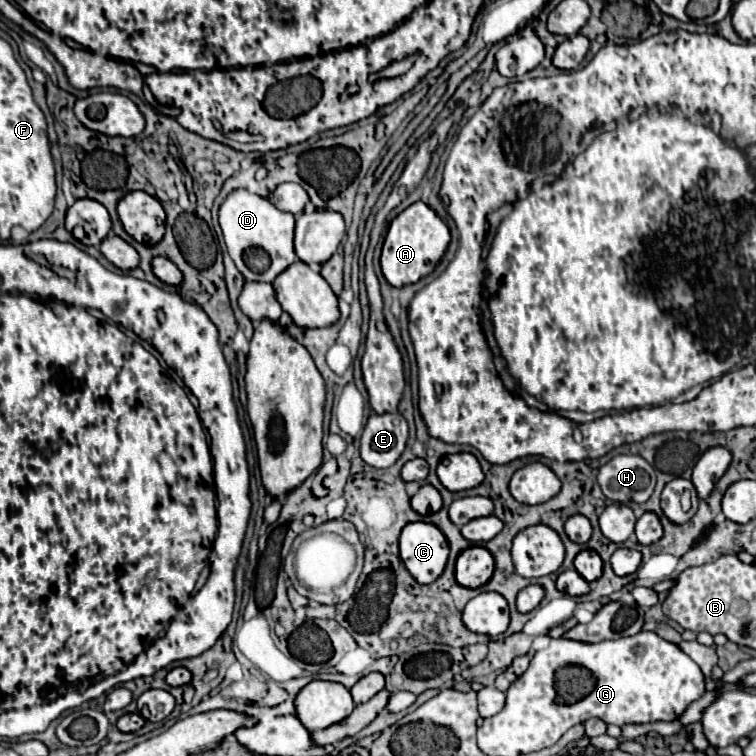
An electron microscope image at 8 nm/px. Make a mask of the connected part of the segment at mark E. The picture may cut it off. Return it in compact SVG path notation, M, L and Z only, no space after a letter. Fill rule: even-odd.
M371 414L361 434L361 458L373 468L393 466L405 450L409 428L405 418L395 414Z

